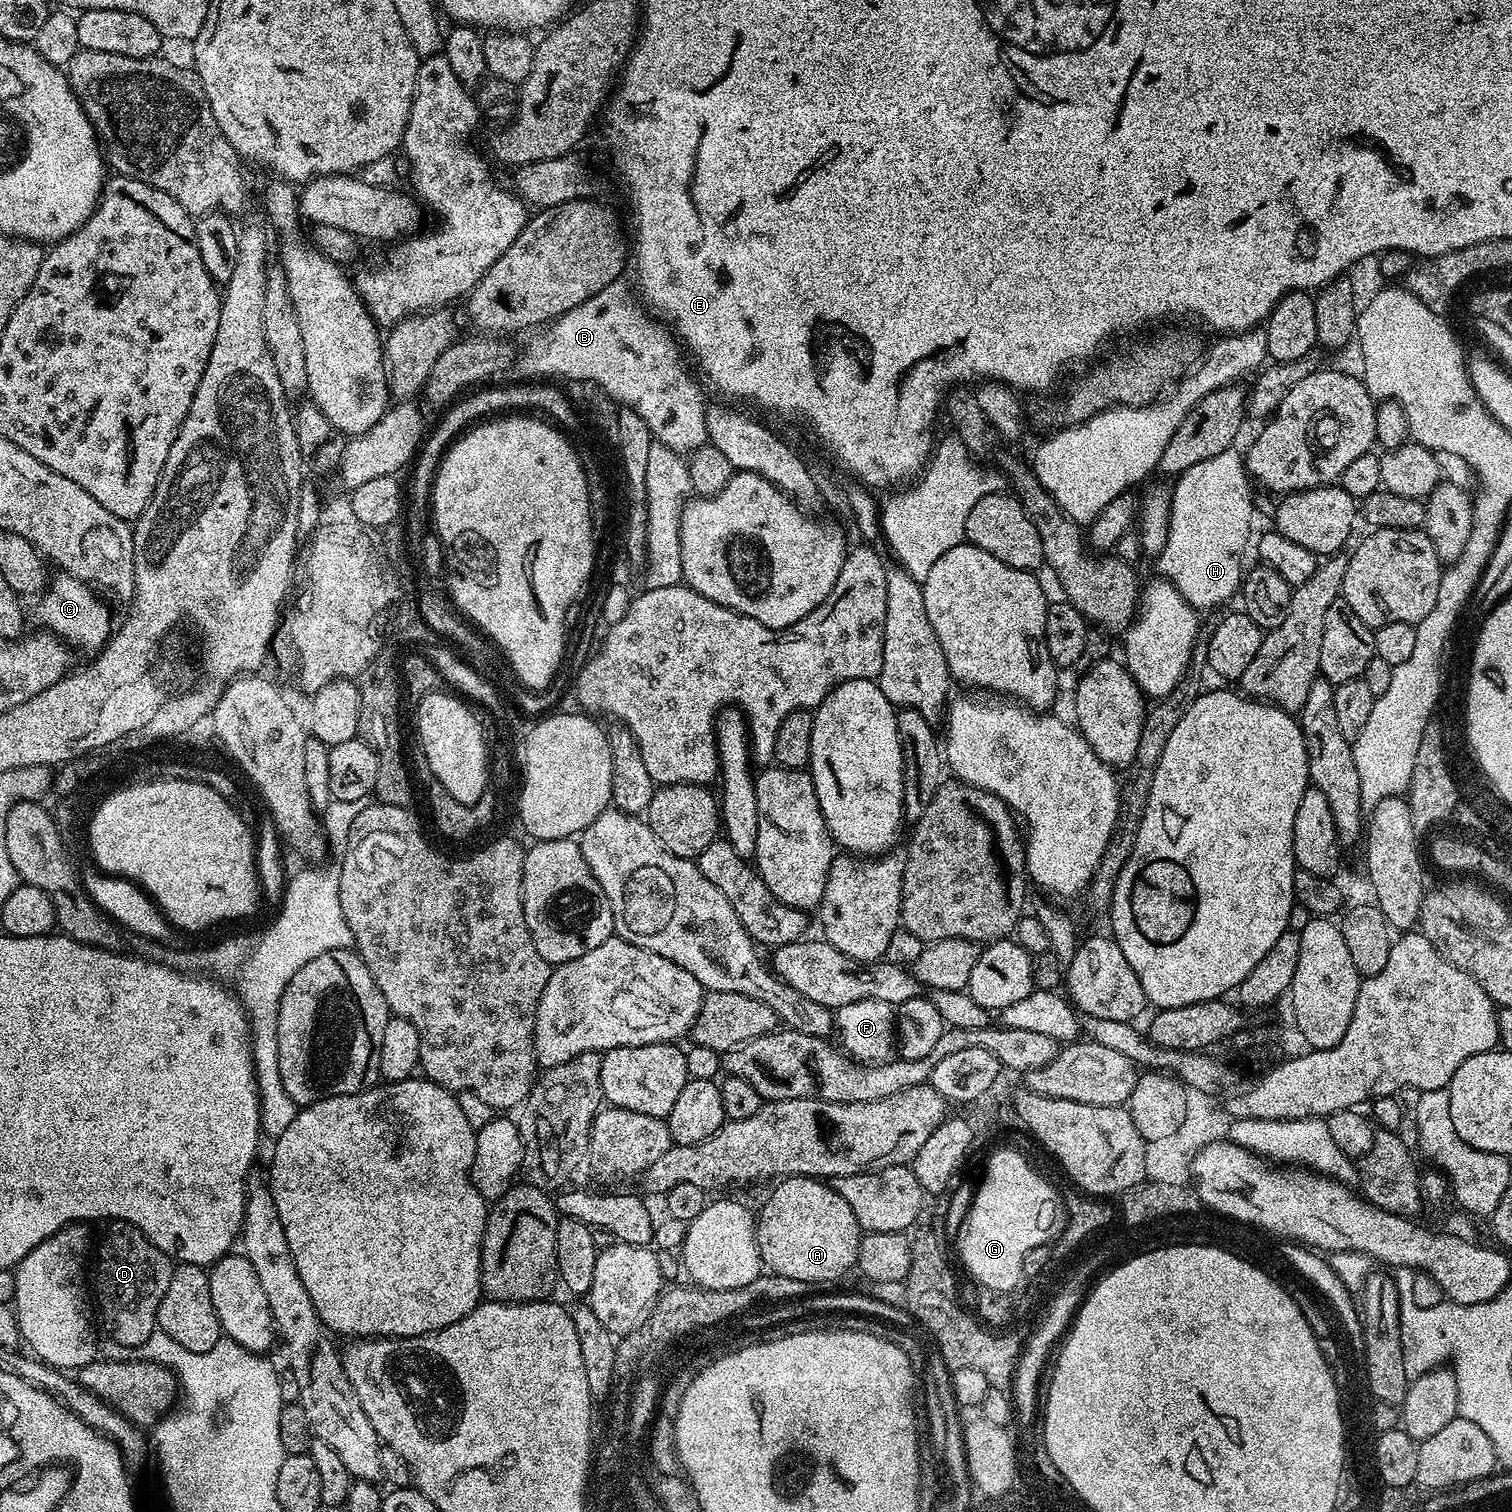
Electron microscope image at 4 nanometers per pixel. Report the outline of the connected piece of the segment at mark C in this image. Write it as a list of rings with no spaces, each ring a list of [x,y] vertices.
[[[56,574],[35,601],[36,616],[44,623],[41,625],[47,631],[59,636],[69,648],[81,648],[84,652],[96,654],[108,643],[114,631],[112,616],[108,613],[107,606],[96,596],[99,596],[97,589],[82,583],[81,580],[75,580],[67,574]]]

